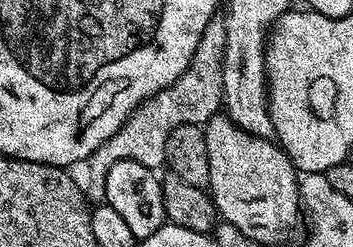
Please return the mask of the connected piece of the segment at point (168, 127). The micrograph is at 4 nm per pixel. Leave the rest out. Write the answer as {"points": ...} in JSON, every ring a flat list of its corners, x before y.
{"points":[[213,18,198,42,198,50,188,64,188,69,169,88,163,88,155,96,148,97,112,137,98,146,98,150,94,150,85,160,67,165,66,170,74,186,82,190,89,205,105,203,106,178,110,174,110,166,133,160,153,170,163,169,168,159,168,139,172,131,183,124,203,126,221,111,224,103,225,46,224,21]]}

